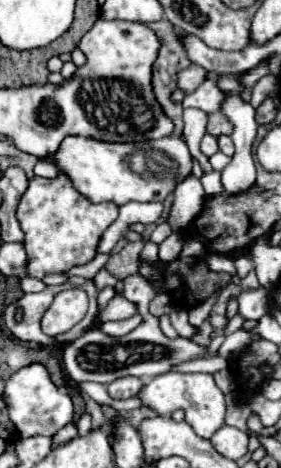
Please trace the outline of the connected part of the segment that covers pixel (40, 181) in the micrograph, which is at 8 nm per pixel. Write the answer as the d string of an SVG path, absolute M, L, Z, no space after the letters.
M58 172L56 178L32 178L22 196L16 216L26 234L24 246L28 252L28 276L46 276L50 272L66 272L72 266L88 264L96 256L96 246L104 230L118 218L116 204L94 204L86 200Z

